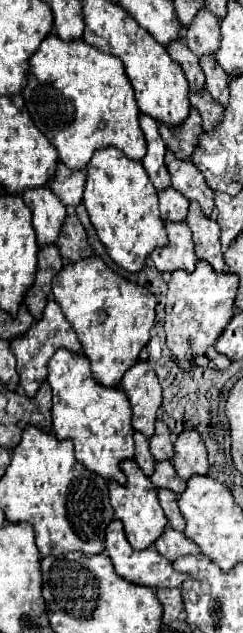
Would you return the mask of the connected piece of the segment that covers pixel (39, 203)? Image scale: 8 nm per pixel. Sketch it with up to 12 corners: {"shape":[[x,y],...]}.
{"shape":[[49,186],[21,198],[41,246],[53,244],[67,216]]}

